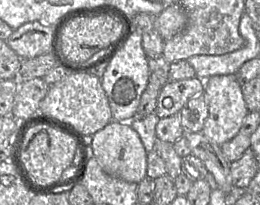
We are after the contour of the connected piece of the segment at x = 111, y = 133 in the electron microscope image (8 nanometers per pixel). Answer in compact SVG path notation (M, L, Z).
M112 120L91 136L91 151L101 169L108 175L127 182L139 183L147 177L147 154L138 133L129 122Z

